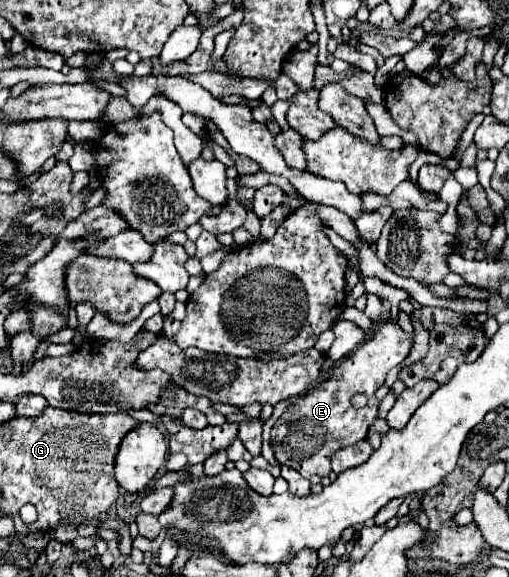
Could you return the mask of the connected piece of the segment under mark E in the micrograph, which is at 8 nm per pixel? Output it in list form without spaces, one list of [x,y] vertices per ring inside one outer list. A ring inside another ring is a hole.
[[[386,321],[384,325],[376,327],[374,335],[364,343],[364,347],[358,347],[352,355],[344,357],[340,361],[340,367],[332,371],[332,377],[328,381],[318,383],[314,391],[302,395],[276,421],[276,425],[272,427],[276,459],[300,471],[300,475],[304,475],[306,479],[326,477],[332,471],[330,463],[336,451],[366,439],[368,429],[376,419],[380,407],[380,401],[376,399],[374,393],[378,387],[384,385],[388,371],[406,359],[410,349],[412,349],[412,339],[398,325]],[[360,393],[368,397],[368,405],[356,409],[352,405],[352,397]],[[280,427],[284,427],[284,435],[282,441],[276,441],[280,435]]]

